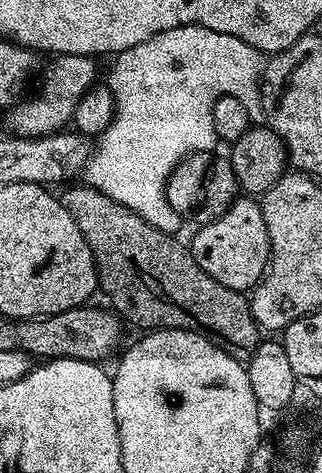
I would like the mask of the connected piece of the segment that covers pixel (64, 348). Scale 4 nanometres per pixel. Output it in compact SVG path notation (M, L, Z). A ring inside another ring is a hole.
M91 306L74 307L65 313L22 320L16 326L19 347L39 361L48 359L80 359L90 363L104 361L103 359L109 358L115 350L116 352L120 350L119 338L123 335L124 324L110 310L102 311L99 307Z

